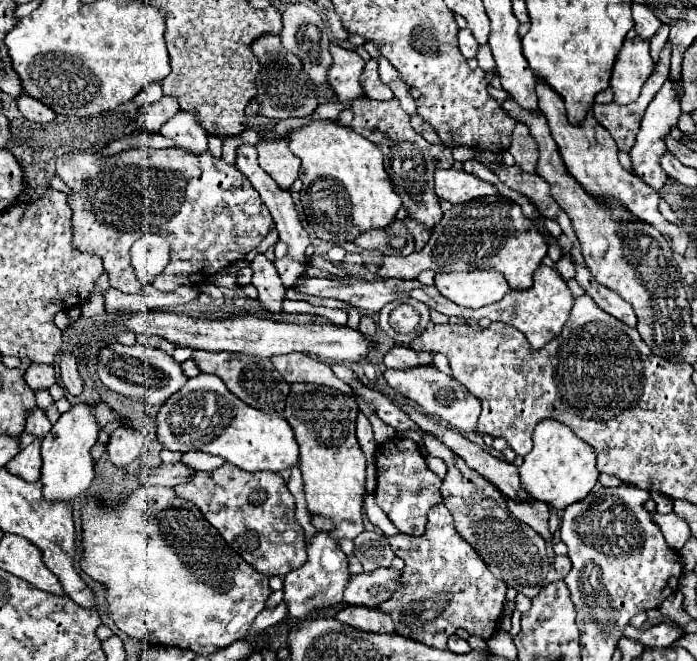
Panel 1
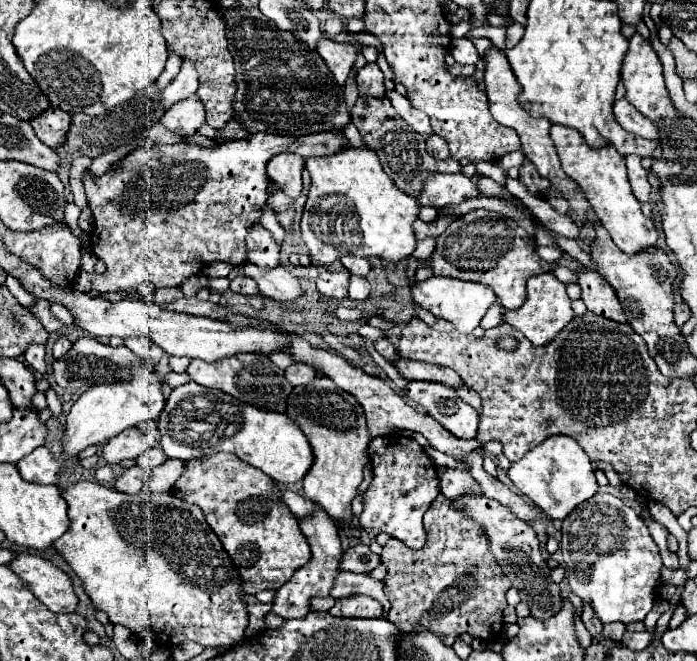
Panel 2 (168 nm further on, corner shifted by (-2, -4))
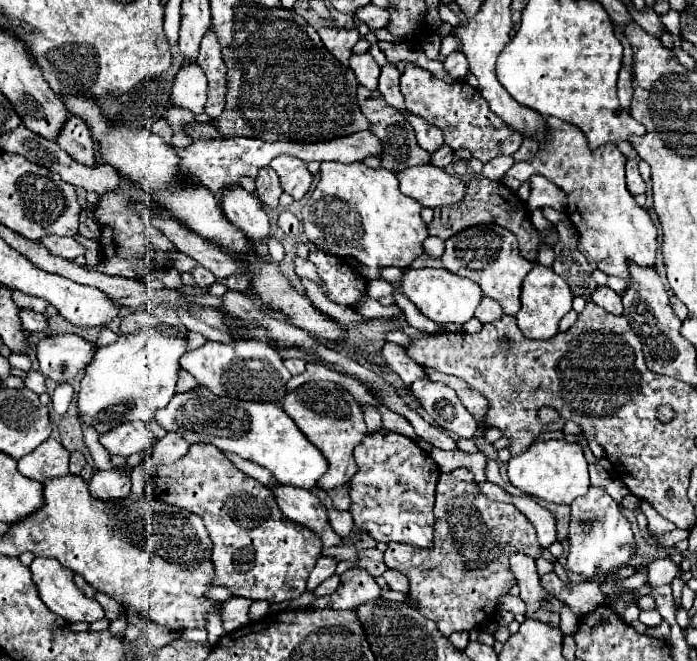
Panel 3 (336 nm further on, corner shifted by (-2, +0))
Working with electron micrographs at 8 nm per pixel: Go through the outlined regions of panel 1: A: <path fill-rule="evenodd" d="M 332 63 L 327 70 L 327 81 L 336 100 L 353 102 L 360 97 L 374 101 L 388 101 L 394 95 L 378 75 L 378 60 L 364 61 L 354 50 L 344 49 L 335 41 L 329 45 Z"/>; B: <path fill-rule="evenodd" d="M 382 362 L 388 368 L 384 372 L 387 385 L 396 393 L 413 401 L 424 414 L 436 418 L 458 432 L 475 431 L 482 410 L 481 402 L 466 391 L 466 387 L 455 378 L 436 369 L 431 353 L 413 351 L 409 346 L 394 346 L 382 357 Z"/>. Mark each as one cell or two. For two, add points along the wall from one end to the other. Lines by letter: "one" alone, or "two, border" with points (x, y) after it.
A: two, border (366, 62), (359, 76), (359, 83), (364, 96)
B: two, border (432, 366), (422, 365), (405, 369), (388, 369)

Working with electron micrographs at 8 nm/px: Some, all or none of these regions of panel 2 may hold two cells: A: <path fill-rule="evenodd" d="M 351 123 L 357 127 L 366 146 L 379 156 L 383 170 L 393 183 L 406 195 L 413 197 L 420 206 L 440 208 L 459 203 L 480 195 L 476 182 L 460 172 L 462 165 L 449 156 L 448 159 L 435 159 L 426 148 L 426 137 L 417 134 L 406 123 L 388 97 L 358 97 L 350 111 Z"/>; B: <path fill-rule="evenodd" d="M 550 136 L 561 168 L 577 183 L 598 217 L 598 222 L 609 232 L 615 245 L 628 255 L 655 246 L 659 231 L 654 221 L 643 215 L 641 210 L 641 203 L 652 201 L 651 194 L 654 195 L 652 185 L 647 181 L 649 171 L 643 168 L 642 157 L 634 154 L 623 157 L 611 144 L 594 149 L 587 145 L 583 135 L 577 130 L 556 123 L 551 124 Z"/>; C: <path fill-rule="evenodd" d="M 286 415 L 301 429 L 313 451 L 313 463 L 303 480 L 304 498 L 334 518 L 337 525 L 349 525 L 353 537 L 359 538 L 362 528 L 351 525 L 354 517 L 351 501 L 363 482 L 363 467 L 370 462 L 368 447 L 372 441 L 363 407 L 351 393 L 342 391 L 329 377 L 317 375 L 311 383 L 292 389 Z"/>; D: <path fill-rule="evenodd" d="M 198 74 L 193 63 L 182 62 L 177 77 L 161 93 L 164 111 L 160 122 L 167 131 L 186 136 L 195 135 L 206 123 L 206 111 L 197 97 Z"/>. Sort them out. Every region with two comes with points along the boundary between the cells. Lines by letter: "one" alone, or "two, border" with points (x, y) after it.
A: two, border (459, 172), (435, 171), (421, 185), (417, 201)
B: two, border (625, 157), (625, 171), (628, 183), (632, 193), (641, 202)
C: one
D: two, border (196, 94), (192, 94), (179, 102), (174, 102), (164, 111)

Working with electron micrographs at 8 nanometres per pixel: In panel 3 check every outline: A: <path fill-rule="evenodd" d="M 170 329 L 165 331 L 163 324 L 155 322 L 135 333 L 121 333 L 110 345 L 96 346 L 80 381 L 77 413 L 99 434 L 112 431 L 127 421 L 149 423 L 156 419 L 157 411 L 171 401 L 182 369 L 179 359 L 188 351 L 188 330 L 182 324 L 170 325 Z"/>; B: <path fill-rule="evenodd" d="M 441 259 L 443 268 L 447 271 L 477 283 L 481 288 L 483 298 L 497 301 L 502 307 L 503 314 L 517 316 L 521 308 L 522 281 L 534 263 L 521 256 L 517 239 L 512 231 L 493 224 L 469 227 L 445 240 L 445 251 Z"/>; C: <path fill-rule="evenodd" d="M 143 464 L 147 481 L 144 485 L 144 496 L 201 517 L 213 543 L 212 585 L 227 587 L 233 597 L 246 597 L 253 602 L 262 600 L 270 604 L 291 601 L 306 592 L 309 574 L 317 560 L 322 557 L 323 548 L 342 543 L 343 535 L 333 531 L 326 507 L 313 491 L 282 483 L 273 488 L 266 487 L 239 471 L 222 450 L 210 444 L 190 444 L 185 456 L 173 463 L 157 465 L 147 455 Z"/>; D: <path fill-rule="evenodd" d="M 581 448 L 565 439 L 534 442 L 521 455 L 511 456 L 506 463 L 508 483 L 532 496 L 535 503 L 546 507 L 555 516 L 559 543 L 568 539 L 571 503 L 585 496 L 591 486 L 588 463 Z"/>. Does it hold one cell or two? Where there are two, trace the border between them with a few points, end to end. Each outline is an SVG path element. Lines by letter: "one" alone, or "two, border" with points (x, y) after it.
A: one
B: one
C: two, border (272, 488), (274, 500), (282, 514), (310, 528), (320, 539), (323, 547)
D: two, border (532, 496), (535, 495), (548, 502), (566, 503), (569, 506)

